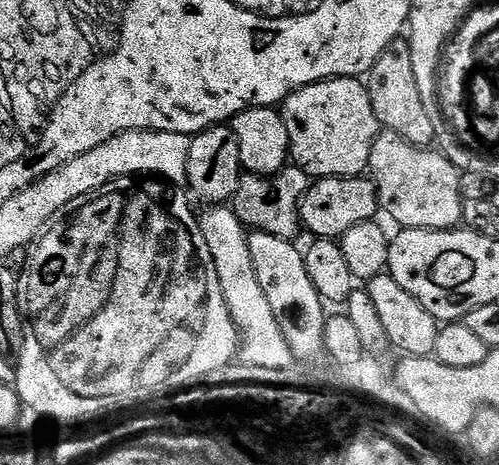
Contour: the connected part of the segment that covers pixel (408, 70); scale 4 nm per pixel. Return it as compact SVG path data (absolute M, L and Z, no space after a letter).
M400 38L388 46L385 54L381 54L381 58L377 58L377 62L371 67L366 85L373 102L373 114L377 114L384 129L393 131L419 148L435 144L435 120L427 113L428 101L421 94L421 90L417 90L410 39Z

